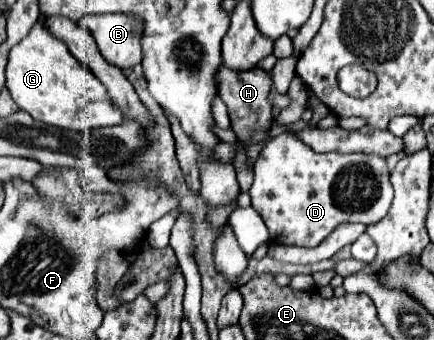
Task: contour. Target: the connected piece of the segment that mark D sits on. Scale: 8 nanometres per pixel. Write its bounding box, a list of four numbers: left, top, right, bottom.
[249,131,393,247]

